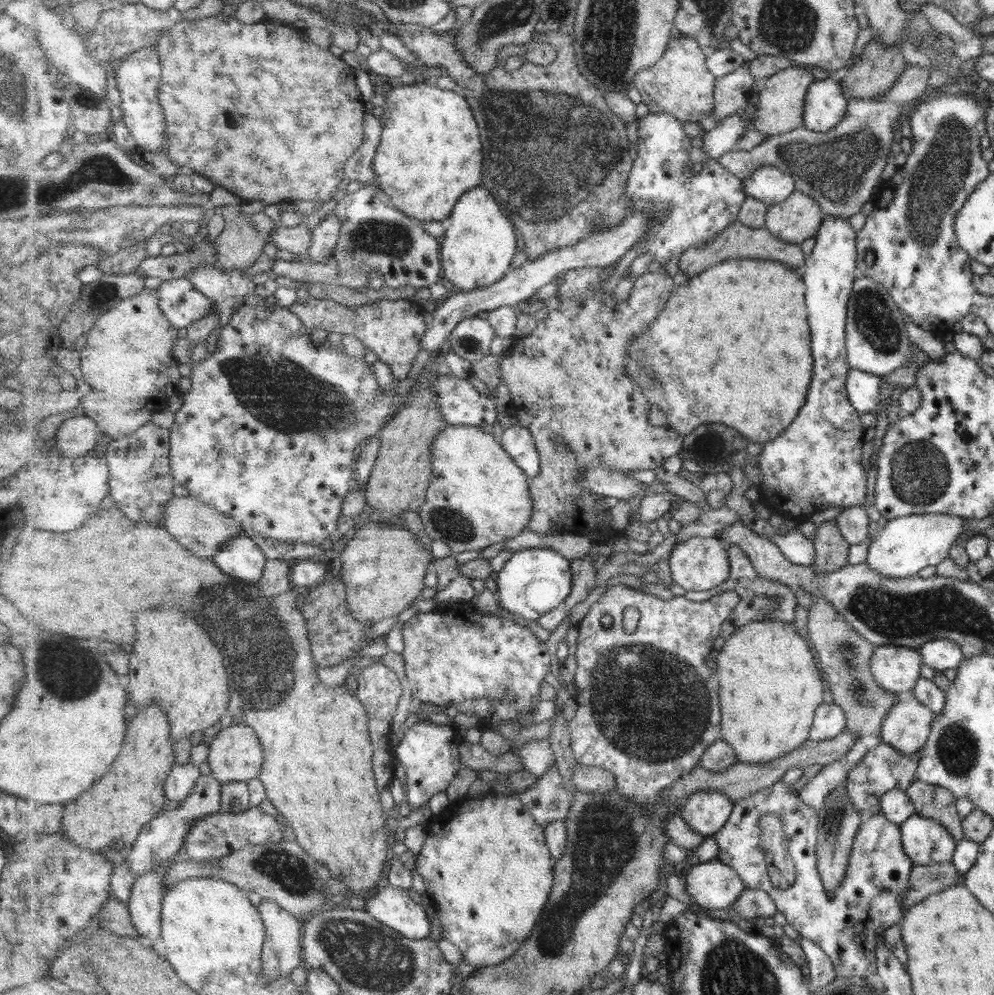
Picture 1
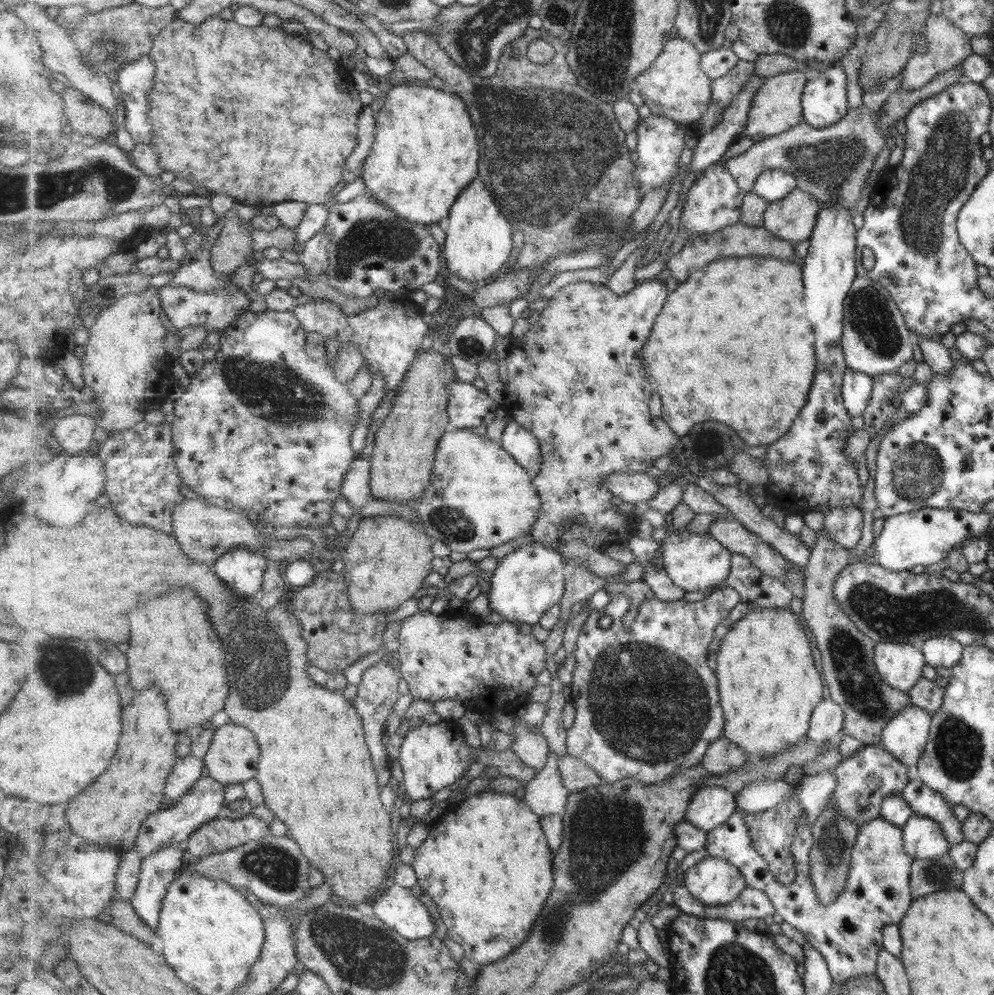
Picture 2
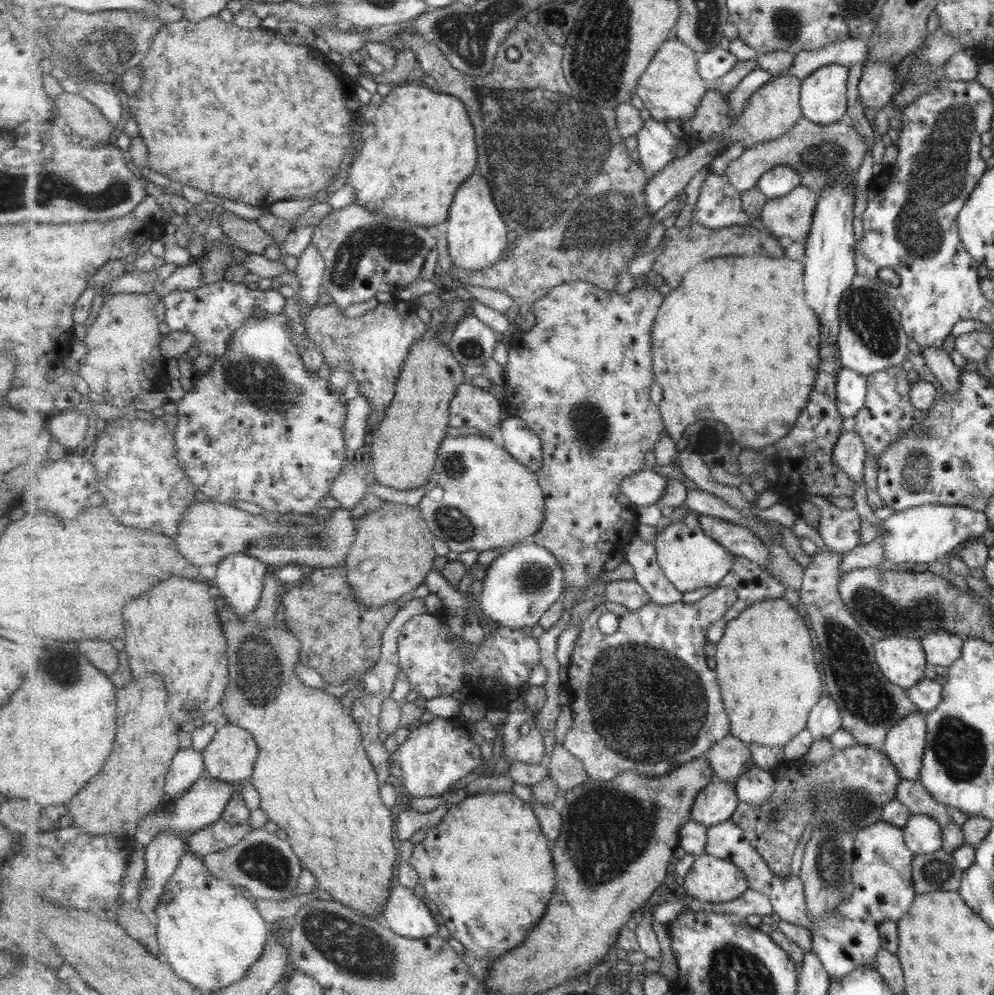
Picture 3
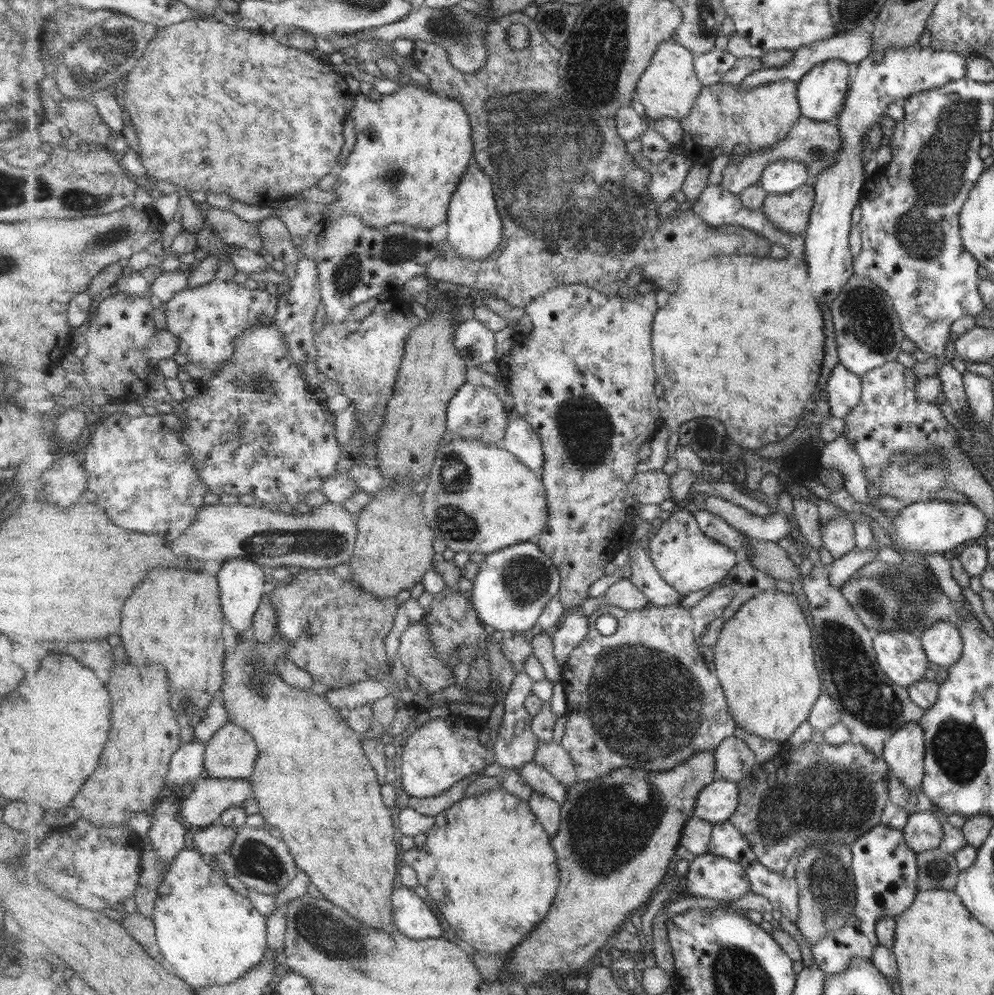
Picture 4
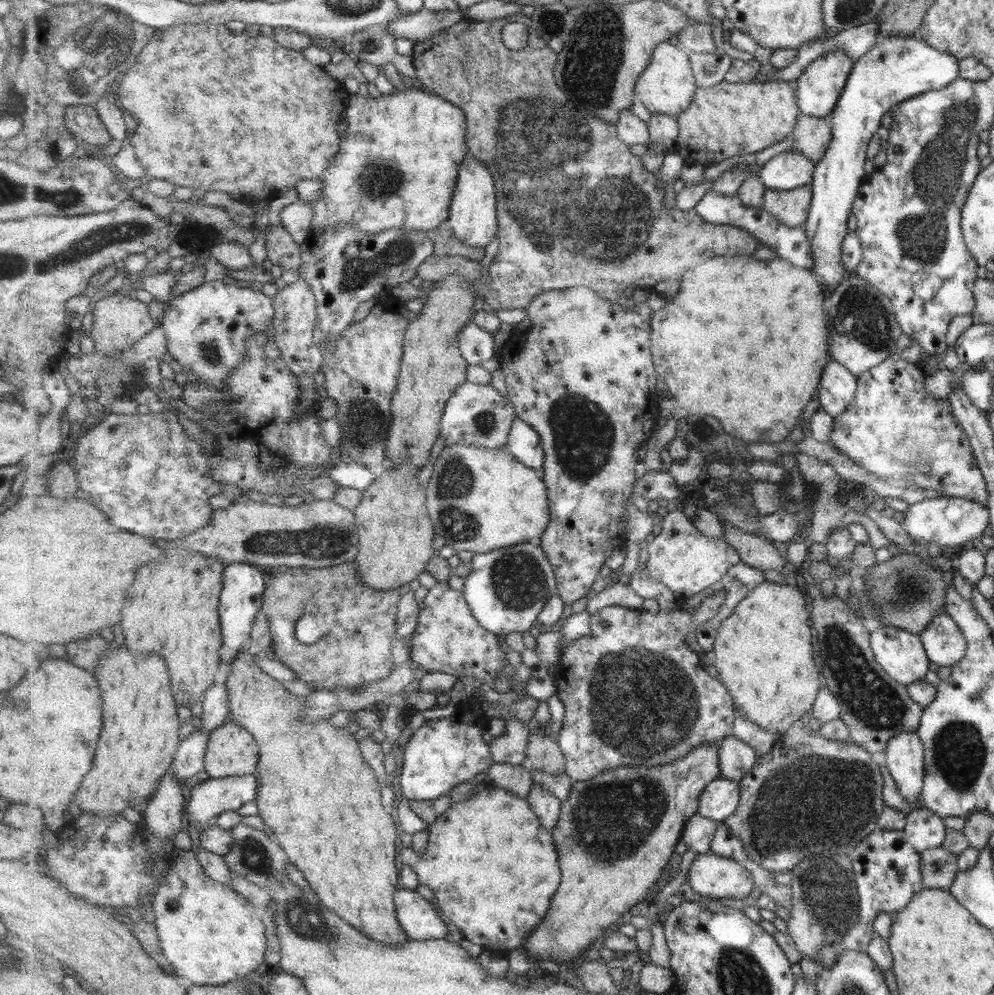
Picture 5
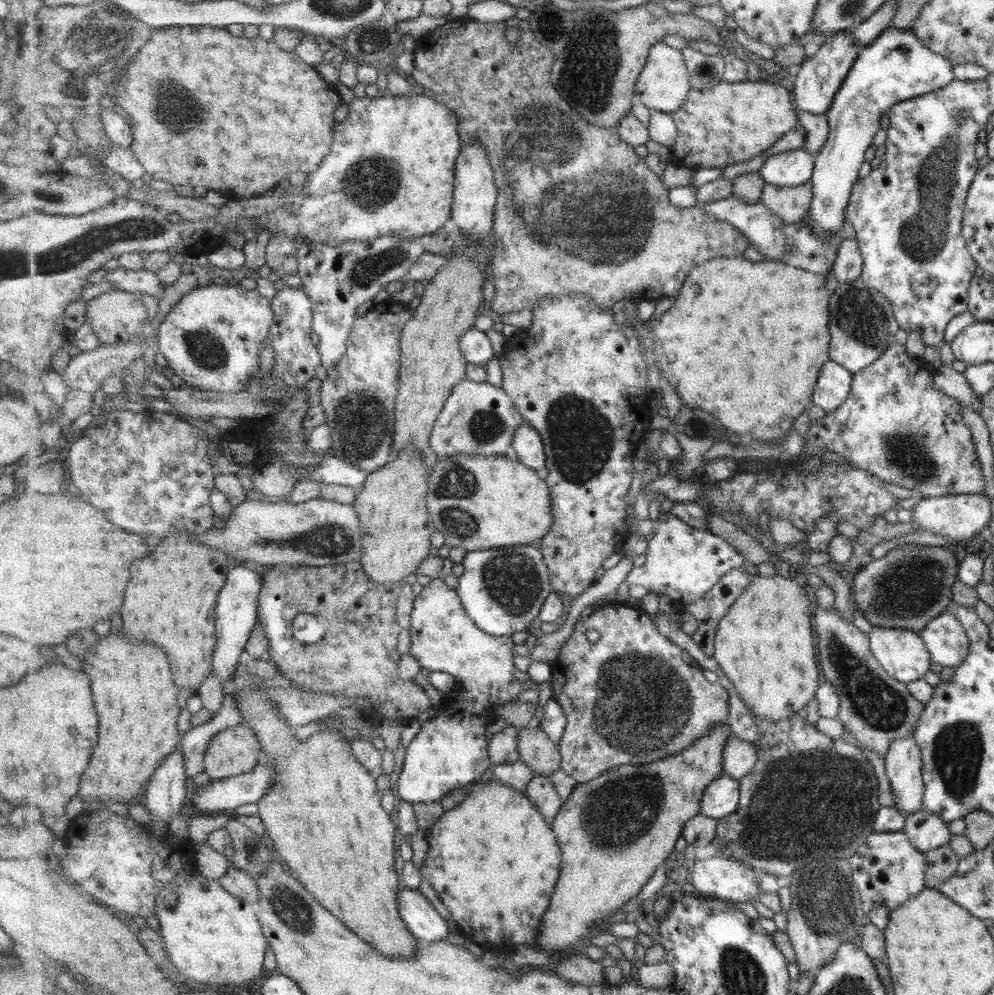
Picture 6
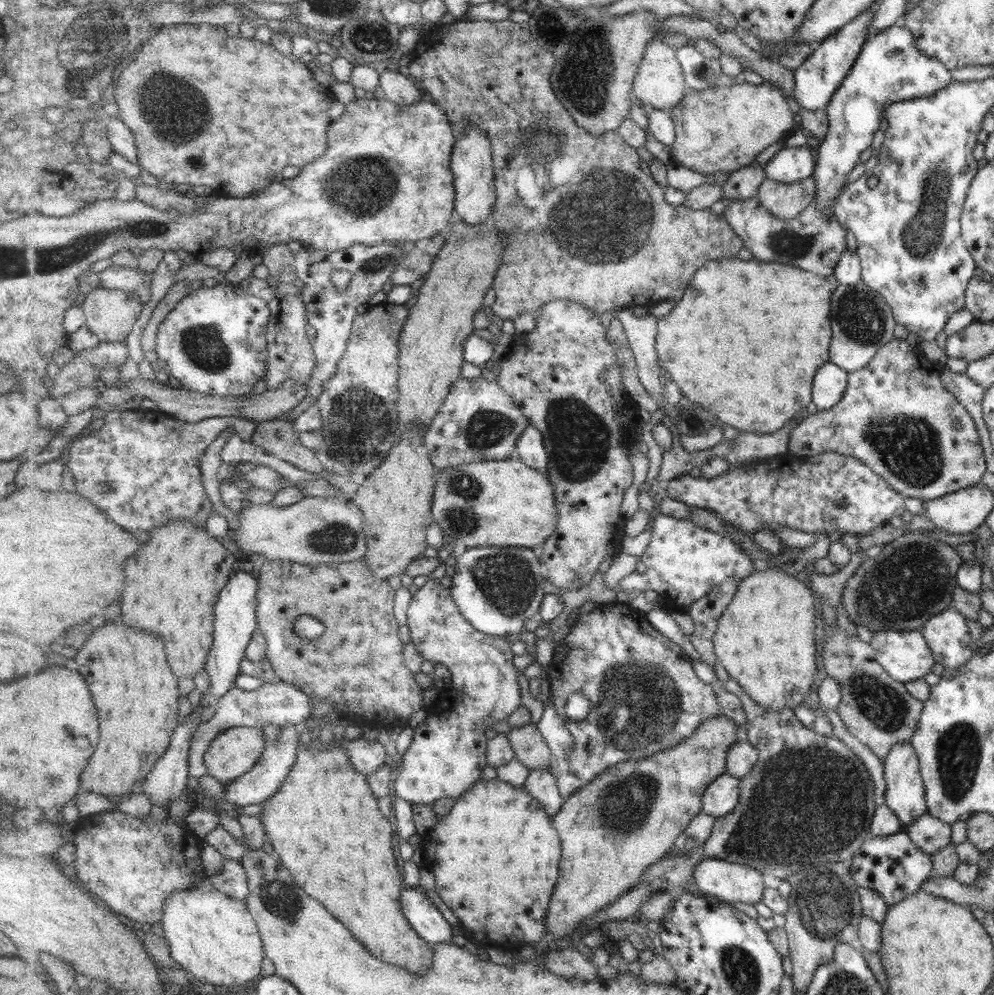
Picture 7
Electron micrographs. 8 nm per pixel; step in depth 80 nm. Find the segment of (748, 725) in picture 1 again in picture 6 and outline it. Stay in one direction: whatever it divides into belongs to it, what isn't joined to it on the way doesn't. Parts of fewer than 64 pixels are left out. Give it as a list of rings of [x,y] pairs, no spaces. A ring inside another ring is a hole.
[[[775,574],[755,575],[745,592],[732,604],[716,632],[714,659],[733,684],[733,690],[748,704],[753,716],[779,722],[805,708],[817,692],[817,650],[811,624],[811,600],[803,590],[800,578],[794,580]]]

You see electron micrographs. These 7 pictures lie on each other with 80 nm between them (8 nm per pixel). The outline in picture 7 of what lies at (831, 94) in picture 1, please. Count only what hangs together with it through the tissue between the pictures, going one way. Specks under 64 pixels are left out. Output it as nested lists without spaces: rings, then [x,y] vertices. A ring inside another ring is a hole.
[[[872,8],[852,18],[847,25],[840,26],[829,37],[822,39],[812,55],[794,71],[796,78],[795,96],[802,109],[824,111],[833,91],[841,84],[855,58],[860,54],[864,41],[868,37],[868,24],[872,20]]]

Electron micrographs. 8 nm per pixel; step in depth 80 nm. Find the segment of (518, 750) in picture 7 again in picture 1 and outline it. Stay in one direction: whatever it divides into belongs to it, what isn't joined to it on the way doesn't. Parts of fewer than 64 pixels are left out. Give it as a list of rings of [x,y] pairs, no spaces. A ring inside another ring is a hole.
[[[577,763],[573,777],[574,790],[617,793],[618,784],[615,775],[605,768]]]

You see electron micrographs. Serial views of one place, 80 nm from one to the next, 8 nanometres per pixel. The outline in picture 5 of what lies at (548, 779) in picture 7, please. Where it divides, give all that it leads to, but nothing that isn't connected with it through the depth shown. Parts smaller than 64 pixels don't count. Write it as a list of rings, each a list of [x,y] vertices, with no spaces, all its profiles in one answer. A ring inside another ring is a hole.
[[[537,783],[532,786],[527,799],[547,831],[552,832],[555,830],[557,824],[559,824],[562,800]]]

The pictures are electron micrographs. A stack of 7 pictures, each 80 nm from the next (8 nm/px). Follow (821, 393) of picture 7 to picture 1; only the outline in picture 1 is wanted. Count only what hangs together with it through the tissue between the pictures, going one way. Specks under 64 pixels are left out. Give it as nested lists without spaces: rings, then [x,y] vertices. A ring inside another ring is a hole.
[[[849,370],[846,391],[848,399],[857,412],[870,413],[879,404],[879,384],[881,378],[860,372]]]

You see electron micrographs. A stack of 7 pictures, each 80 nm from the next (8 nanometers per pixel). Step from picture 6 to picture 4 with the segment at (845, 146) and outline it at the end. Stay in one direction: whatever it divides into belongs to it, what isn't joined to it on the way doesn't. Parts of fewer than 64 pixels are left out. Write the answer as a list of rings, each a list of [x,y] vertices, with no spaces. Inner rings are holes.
[[[915,44],[902,49],[871,50],[850,71],[849,94],[844,98],[845,110],[841,110],[841,114],[833,120],[841,134],[840,149],[834,160],[836,163],[821,169],[819,177],[814,180],[816,204],[805,234],[805,261],[813,282],[813,294],[817,294],[817,302],[828,306],[854,274],[847,235],[851,228],[851,210],[858,204],[857,198],[860,198],[859,192],[862,192],[861,186],[864,186],[861,174],[863,134],[869,132],[869,128],[877,123],[886,106],[895,98],[939,88],[949,81],[965,77],[965,59],[955,52],[935,51],[930,47],[921,49]]]

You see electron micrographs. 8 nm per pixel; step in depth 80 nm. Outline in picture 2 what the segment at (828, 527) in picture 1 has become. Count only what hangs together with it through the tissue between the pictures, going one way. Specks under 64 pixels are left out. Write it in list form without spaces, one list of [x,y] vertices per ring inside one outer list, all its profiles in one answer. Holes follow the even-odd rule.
[[[822,527],[816,535],[816,543],[812,547],[812,557],[804,568],[804,587],[806,588],[803,600],[803,616],[816,638],[816,647],[819,650],[819,658],[821,659],[821,674],[824,677],[825,686],[828,686],[828,698],[835,704],[840,706],[842,710],[842,733],[852,736],[863,745],[869,744],[881,746],[881,733],[883,727],[889,722],[890,718],[895,716],[901,708],[910,704],[908,695],[900,690],[894,689],[892,686],[885,684],[878,674],[875,662],[873,662],[875,653],[875,642],[865,633],[855,626],[844,611],[838,606],[838,602],[834,598],[834,580],[841,569],[851,562],[850,550],[845,550],[843,546],[839,546],[834,540],[828,537],[828,534]]]

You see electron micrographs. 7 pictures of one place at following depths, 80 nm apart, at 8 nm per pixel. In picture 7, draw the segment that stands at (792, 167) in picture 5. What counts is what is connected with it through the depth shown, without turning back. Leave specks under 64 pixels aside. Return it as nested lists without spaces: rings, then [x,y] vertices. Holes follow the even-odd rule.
[[[808,146],[785,147],[768,161],[764,169],[771,180],[796,183],[814,176],[815,156]]]

